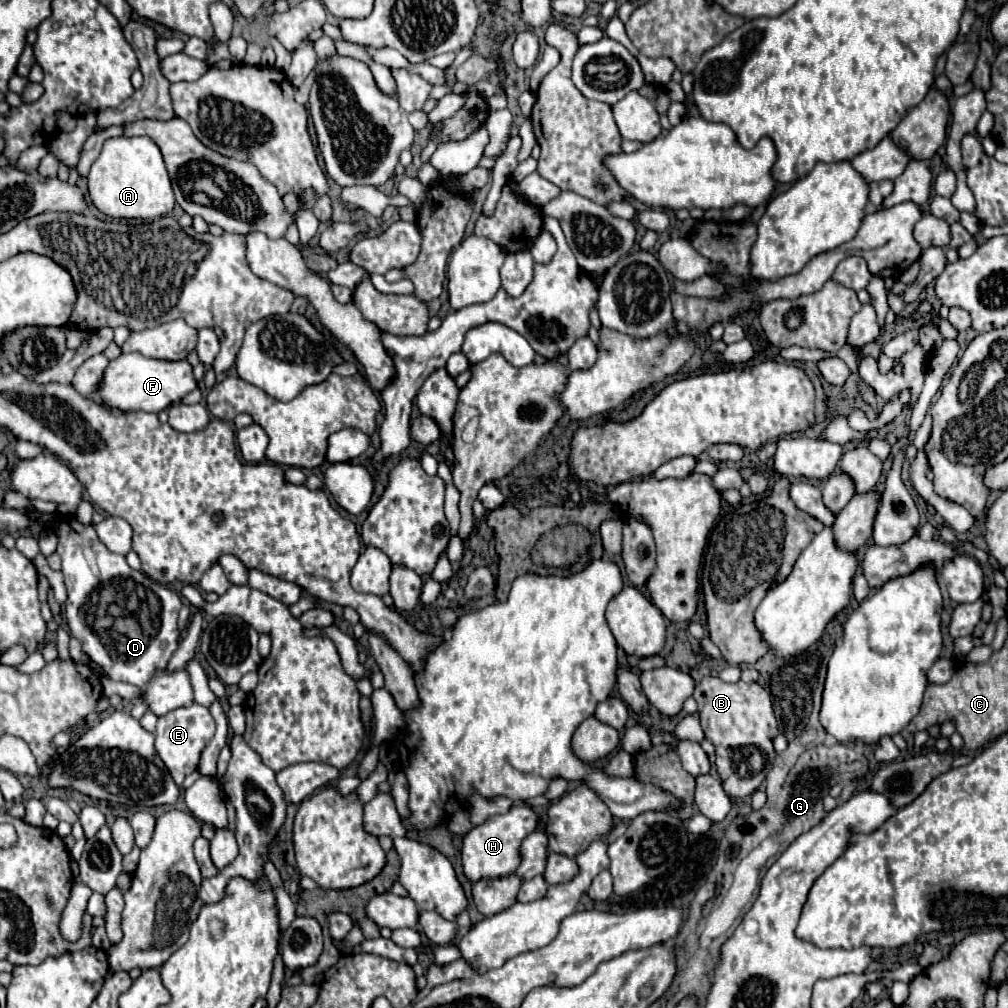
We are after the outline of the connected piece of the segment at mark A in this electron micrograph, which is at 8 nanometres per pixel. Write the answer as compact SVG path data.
M149 137L107 139L87 179L93 205L109 219L157 219L173 211L171 181L161 151Z

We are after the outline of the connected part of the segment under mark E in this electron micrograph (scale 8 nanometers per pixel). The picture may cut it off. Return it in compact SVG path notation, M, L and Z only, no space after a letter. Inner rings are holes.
M193 703L191 707L175 709L163 717L159 717L157 731L155 731L155 749L157 749L159 757L163 759L163 763L167 765L173 781L179 787L181 787L183 779L197 769L199 755L205 749L205 745L211 741L213 733L215 733L215 721L213 721L209 709L203 705L197 705L197 703Z

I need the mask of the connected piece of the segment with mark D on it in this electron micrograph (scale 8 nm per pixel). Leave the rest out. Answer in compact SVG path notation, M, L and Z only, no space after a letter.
M53 521L53 527L59 535L57 553L63 561L63 579L67 587L67 603L65 603L65 617L69 625L71 637L79 639L83 651L91 657L93 663L101 665L105 673L113 681L131 683L137 687L145 687L155 671L165 669L169 657L177 649L179 643L179 629L177 629L177 615L181 609L181 597L167 589L161 583L151 581L145 573L135 571L127 565L123 555L115 555L101 541L97 541L97 533L93 525L81 525L79 521Z

